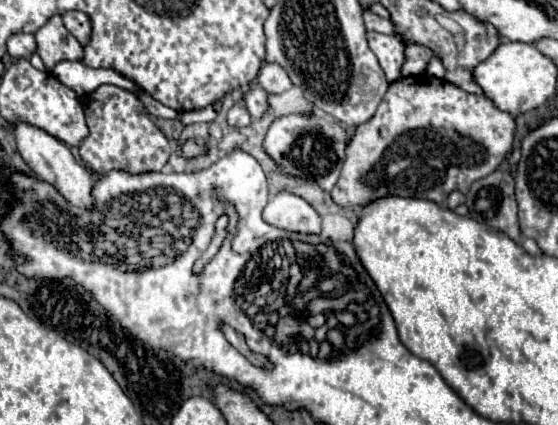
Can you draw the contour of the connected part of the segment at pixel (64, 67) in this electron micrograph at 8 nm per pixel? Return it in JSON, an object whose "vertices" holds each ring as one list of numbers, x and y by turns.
{"vertices":[[62,60,56,64,56,68,52,70,52,74,66,86,70,86,74,92,78,92,80,96,94,92,98,86,102,84,114,84,118,88,124,88,132,94,142,94,144,90,132,82,130,78,110,70,110,68,90,68,78,60,70,62,70,60]]}

